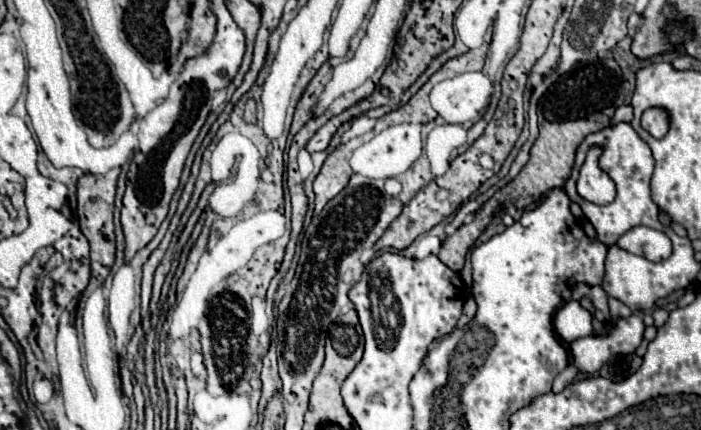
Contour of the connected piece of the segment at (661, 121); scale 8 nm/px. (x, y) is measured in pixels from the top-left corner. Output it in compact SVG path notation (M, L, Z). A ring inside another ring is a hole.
M650 108L642 116L642 128L648 130L652 136L662 138L668 132L668 114L658 108Z

